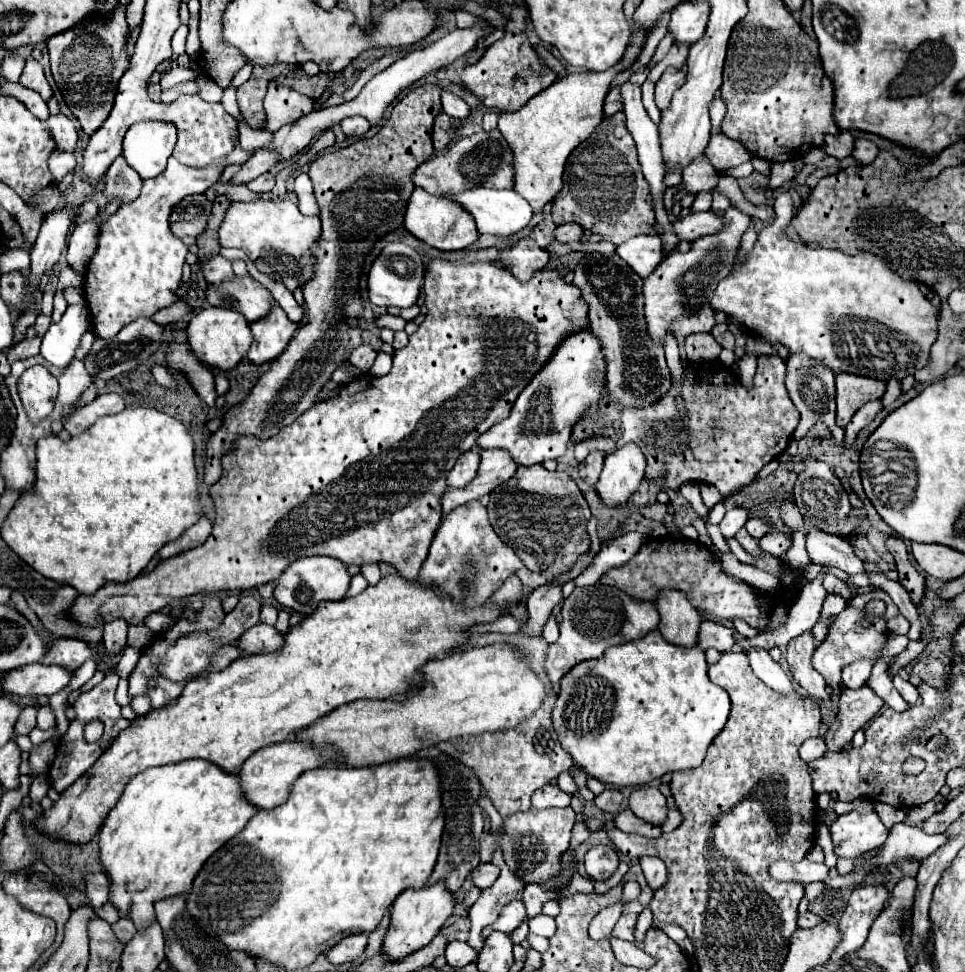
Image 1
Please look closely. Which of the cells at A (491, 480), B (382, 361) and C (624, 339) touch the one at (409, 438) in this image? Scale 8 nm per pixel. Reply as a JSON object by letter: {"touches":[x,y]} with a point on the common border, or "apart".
{"A":{"touches":[440,501]},"B":{"touches":[386,373]},"C":{"touches":[586,302]}}

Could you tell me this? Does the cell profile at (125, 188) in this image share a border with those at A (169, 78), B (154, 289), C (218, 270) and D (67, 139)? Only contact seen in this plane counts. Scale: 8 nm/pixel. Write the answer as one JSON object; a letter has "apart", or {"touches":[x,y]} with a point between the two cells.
{"A":"apart","B":{"touches":[136,197]},"C":"apart","D":"apart"}

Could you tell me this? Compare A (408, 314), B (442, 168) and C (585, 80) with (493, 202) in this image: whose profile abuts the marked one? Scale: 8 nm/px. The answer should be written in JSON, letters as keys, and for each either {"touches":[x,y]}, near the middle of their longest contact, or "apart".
{"A":"apart","B":{"touches":[479,186]},"C":{"touches":[524,198]}}

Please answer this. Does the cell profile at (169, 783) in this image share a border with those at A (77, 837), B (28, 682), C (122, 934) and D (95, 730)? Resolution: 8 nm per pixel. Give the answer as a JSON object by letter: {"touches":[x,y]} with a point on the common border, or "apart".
{"A":{"touches":[159,766]},"B":"apart","C":{"touches":[131,921]},"D":"apart"}

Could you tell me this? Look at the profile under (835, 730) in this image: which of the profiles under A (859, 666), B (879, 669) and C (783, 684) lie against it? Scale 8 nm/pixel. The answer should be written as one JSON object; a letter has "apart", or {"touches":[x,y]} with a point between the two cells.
{"A":{"touches":[857,688]},"B":{"touches":[875,693]},"C":"apart"}

